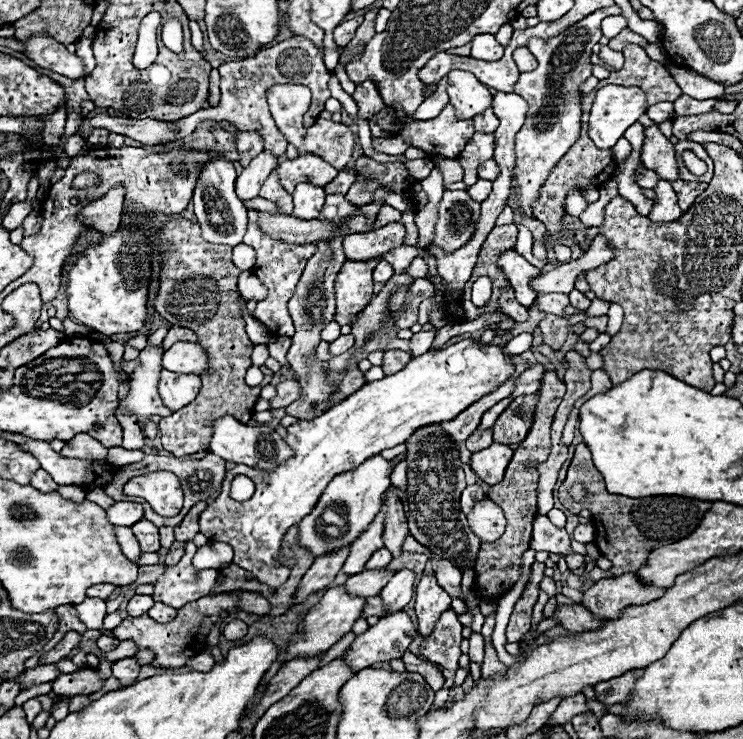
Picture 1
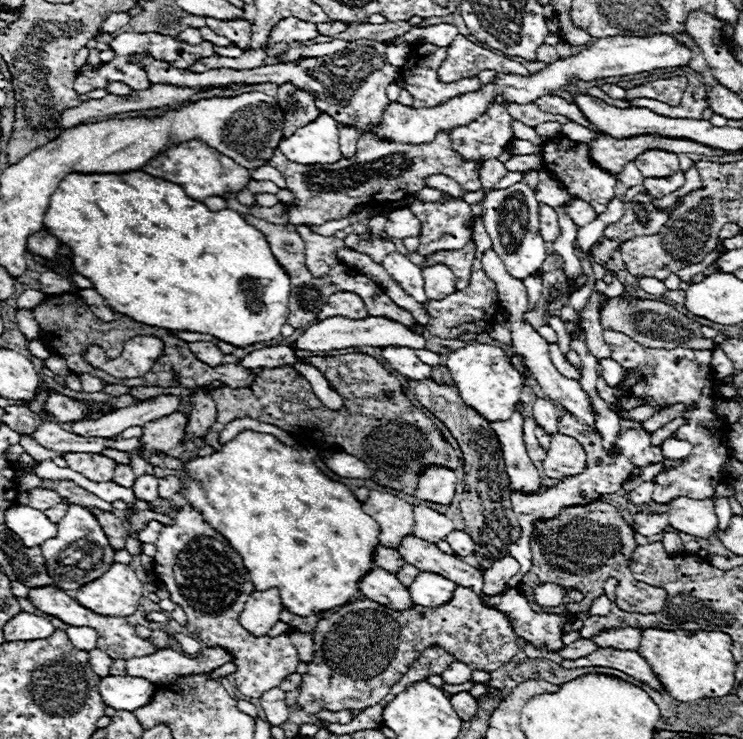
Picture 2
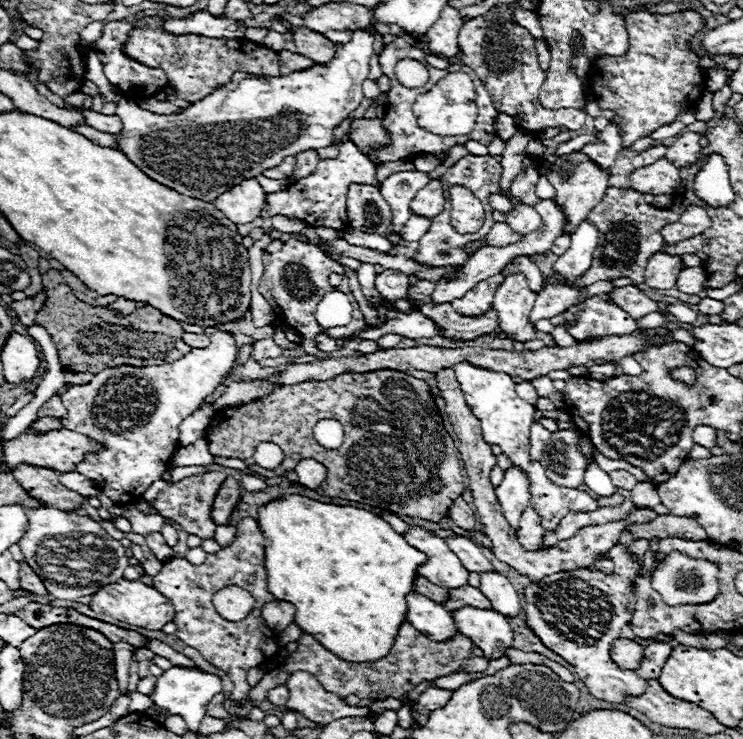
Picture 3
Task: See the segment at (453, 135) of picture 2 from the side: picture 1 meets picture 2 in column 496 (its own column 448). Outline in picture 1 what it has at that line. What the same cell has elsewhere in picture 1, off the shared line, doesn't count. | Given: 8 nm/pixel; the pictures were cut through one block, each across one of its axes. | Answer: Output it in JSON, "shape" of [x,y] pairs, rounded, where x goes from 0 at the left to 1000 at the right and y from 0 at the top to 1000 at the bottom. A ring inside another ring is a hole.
{"shape":[[[602,141],[590,160],[576,165],[549,165],[536,184],[549,187],[576,211],[612,215],[639,179],[635,162],[616,162],[608,142]]]}

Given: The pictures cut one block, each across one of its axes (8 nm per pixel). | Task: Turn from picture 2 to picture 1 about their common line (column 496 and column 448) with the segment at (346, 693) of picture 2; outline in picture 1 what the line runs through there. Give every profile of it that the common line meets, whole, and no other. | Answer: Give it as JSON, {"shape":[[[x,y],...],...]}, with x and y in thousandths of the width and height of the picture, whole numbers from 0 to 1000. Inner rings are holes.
{"shape":[[[606,825],[592,834],[581,861],[571,863],[565,885],[579,896],[592,899],[595,904],[616,907],[616,890],[622,885],[619,869],[622,869],[622,844],[616,842],[616,834]]]}

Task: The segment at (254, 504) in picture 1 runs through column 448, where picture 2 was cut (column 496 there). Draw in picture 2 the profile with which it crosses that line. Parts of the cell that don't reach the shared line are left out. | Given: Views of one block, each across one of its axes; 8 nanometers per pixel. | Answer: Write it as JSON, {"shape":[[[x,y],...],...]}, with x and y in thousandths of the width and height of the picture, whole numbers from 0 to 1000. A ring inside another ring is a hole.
{"shape":[[[638,463],[624,471],[616,471],[603,479],[600,498],[608,506],[619,539],[646,563],[651,563],[657,571],[684,568],[684,563],[692,558],[692,552],[700,544],[697,536],[705,522],[703,506],[686,493],[686,482],[673,468]]]}

